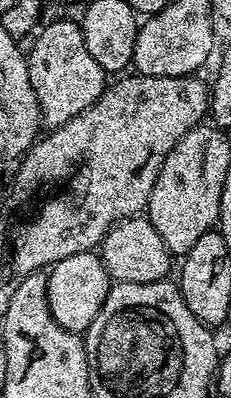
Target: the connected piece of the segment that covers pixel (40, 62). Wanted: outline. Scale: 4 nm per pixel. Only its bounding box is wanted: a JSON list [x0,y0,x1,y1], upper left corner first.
[26,20,105,126]

